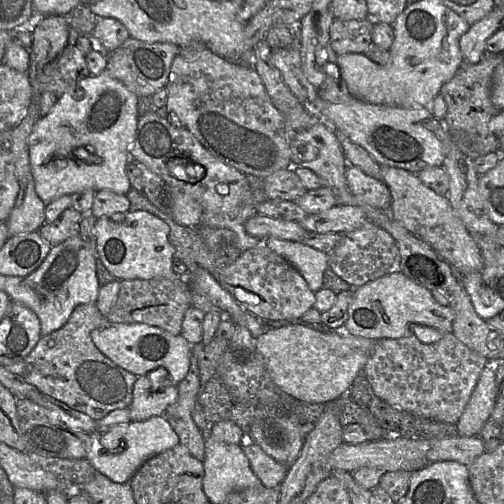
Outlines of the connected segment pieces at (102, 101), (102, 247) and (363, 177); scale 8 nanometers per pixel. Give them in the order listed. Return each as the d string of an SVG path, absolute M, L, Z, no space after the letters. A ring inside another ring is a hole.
M107 71L80 80L73 95L63 94L50 112L36 122L28 139L36 193L45 205L62 195L86 189L96 192L110 190L126 195L132 187L126 167L129 161L133 161L130 148L136 139L140 116L139 97Z
M130 210L125 218L114 222L108 217L97 219L97 252L104 266L118 280L179 277L173 271L175 247L169 240L169 226L147 211Z
M348 166L346 179L352 193L364 203L384 211L390 209L391 194L382 180L368 175L357 166Z

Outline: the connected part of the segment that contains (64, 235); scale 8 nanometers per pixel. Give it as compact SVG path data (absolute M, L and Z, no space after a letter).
M70 206L69 208L63 211L63 213L57 220L51 223L45 223L41 226L39 231L34 232L39 232L40 236L47 243L49 243L51 246L56 246L71 237L79 235L83 216L84 215L82 213Z

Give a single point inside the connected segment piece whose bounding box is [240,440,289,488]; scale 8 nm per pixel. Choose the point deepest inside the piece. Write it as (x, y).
(271, 473)

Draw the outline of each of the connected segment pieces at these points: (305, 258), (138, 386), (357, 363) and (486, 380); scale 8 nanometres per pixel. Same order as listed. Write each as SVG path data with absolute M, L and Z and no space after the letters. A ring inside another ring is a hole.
M268 237L264 242L301 273L313 292L324 287L324 273L329 266L328 254L300 241Z
M159 372L154 382L151 382L147 375L138 376L133 387L132 401L127 407L131 422L163 415L167 407L174 404L177 398L177 385L170 383L163 373Z
M291 325L264 332L263 334L261 334L256 338L256 348L258 352L263 356L273 382L282 391L284 391L286 394L292 396L293 398L299 401L306 402L309 404L319 404L319 403L328 403L330 401L336 400L339 397L344 396L348 393L354 379L357 377L358 374L360 374L363 371L375 342L376 341L372 339L354 336L344 330L322 333L306 328L302 325Z
M489 362L482 370L469 401L456 424L459 436L477 436L491 417L496 399L493 363Z

